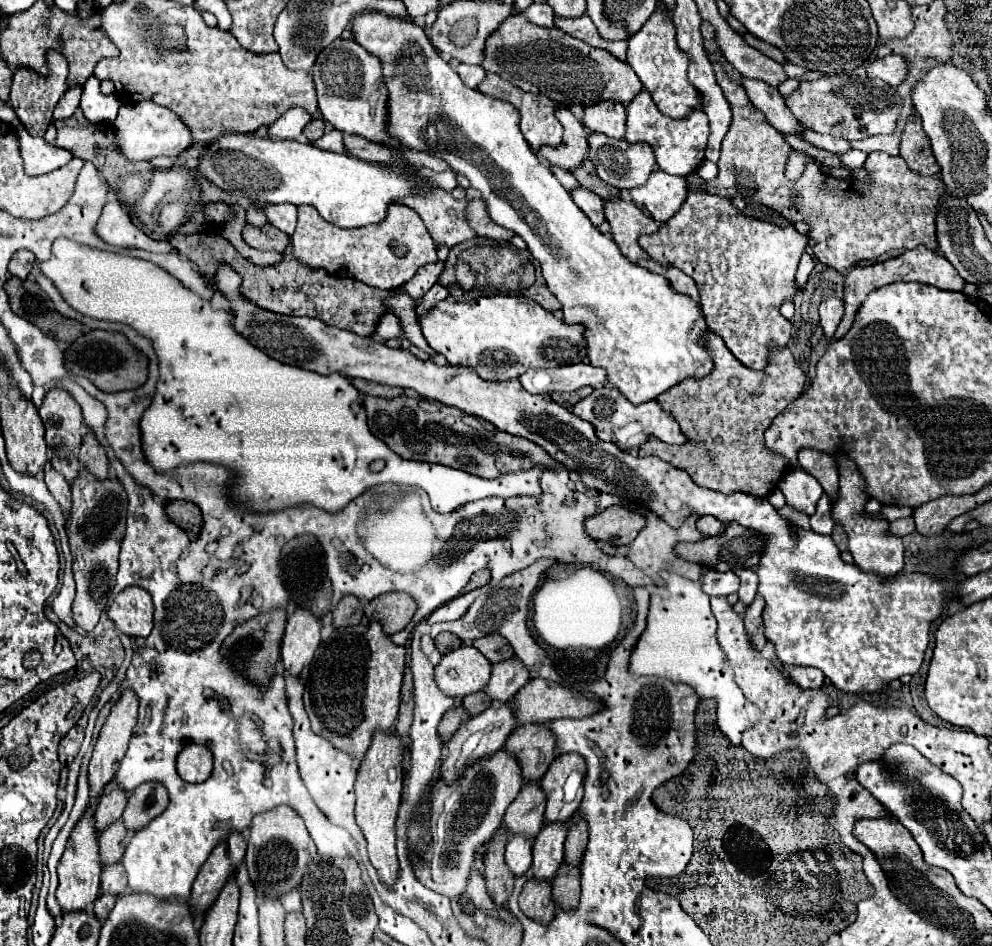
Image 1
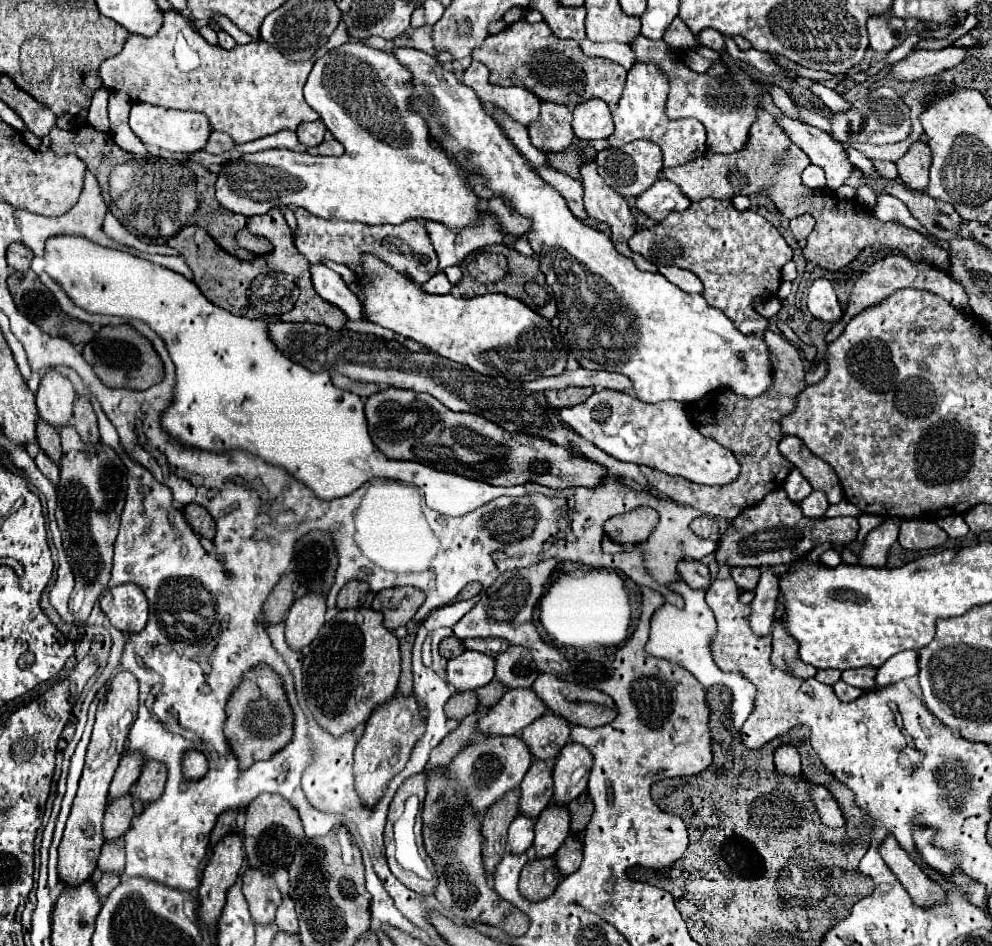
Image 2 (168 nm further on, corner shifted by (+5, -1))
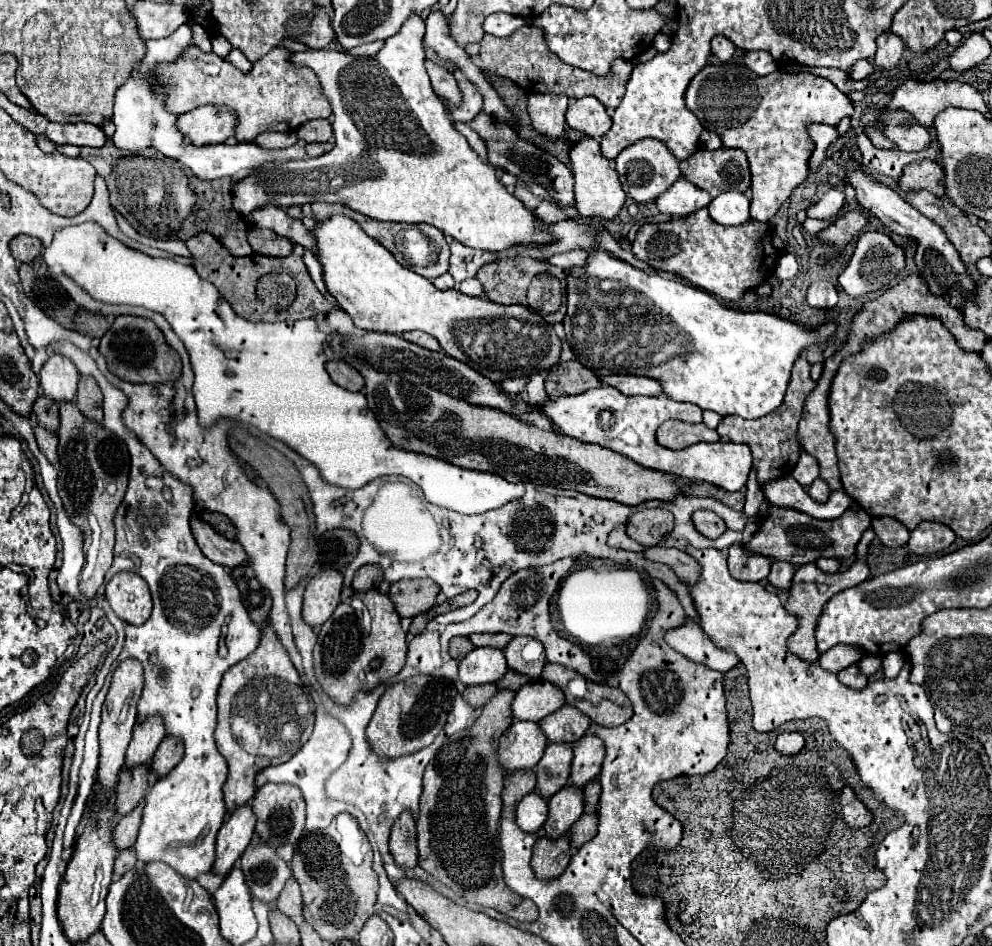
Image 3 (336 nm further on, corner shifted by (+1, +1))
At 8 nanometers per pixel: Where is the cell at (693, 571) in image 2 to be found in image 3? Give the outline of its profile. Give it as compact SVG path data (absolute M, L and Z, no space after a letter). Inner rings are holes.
M650 547L650 549L644 549L644 555L646 555L646 559L660 561L660 563L668 565L670 569L674 569L674 573L682 581L686 581L688 585L692 585L698 579L698 563L690 555L686 555L684 551L680 551L680 549Z

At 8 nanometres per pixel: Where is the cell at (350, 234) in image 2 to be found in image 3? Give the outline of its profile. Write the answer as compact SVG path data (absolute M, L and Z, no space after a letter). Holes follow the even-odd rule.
M314 203L312 205L312 213L314 213L314 219L316 221L322 221L322 219L328 219L330 215L348 215L352 217L354 221L360 223L360 227L372 237L376 239L380 245L384 245L400 265L416 271L418 275L426 277L426 279L436 279L440 277L442 273L448 271L448 259L450 259L450 247L448 247L448 241L446 241L446 235L442 231L438 231L436 227L430 227L430 225L406 225L406 223L378 223L374 219L366 219L366 215L358 215L358 211L350 211L350 207L342 205L342 203Z

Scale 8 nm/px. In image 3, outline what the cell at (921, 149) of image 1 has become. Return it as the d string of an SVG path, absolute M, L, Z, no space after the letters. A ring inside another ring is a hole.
M920 161L912 163L904 169L900 181L898 181L902 191L930 191L936 197L944 197L944 171L938 163L934 161Z

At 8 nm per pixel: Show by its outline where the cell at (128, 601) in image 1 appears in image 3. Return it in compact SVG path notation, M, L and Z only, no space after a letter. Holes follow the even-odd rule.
M134 571L116 573L106 583L106 599L114 613L130 623L140 625L152 613L152 599L146 581Z

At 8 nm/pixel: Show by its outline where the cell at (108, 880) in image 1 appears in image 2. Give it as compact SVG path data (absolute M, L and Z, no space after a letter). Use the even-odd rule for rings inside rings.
M122 839L102 845L98 869L102 873L122 873L124 871L124 841Z

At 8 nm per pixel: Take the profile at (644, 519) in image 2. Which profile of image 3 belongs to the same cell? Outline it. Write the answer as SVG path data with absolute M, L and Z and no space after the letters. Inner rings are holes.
M642 509L626 523L626 533L644 547L658 545L674 527L674 515L666 509Z

